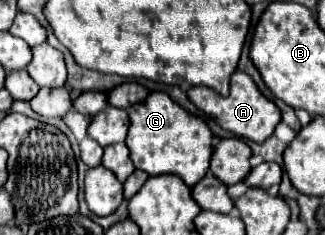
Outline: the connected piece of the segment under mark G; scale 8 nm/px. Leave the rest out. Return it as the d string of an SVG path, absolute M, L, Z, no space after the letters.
M152 91L146 101L132 105L128 115L130 129L126 145L136 169L146 171L148 175L178 175L188 187L194 187L206 175L212 157L212 133L200 117L184 111L162 91Z

